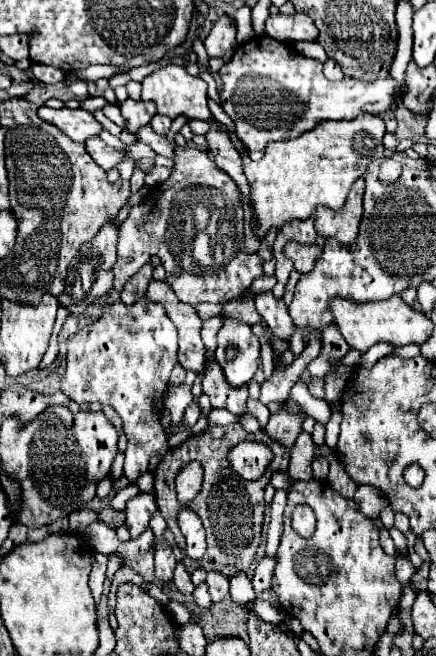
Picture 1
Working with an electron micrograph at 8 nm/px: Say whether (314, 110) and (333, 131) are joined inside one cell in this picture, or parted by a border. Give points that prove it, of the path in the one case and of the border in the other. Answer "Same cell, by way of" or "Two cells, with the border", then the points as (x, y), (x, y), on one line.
Two cells, with the border (264, 151), (269, 142), (301, 137), (301, 134), (312, 130), (322, 121), (353, 121), (361, 114), (380, 115)

